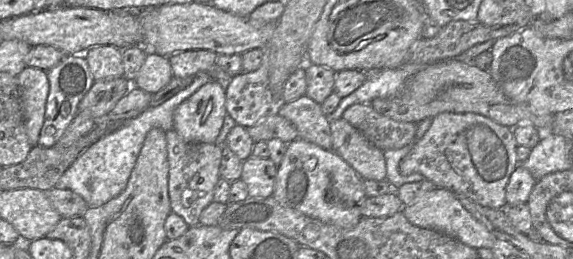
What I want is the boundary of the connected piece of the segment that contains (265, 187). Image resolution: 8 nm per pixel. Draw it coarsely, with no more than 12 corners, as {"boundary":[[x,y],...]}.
{"boundary":[[269,157],[243,161],[251,197],[273,195],[278,167]]}

